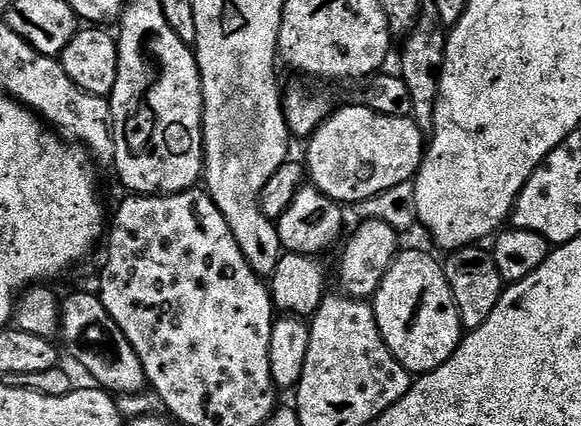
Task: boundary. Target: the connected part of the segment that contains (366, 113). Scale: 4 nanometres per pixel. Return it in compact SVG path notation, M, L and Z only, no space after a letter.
M363 104L329 113L307 139L306 174L311 185L341 204L366 202L403 182L412 182L424 160L426 134L412 118L382 116Z

